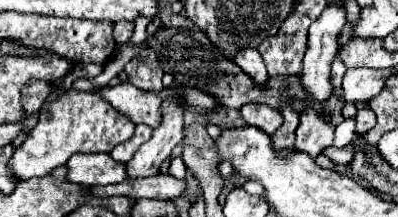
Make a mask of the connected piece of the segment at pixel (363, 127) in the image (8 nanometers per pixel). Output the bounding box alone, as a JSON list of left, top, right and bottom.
[357,107,375,133]

